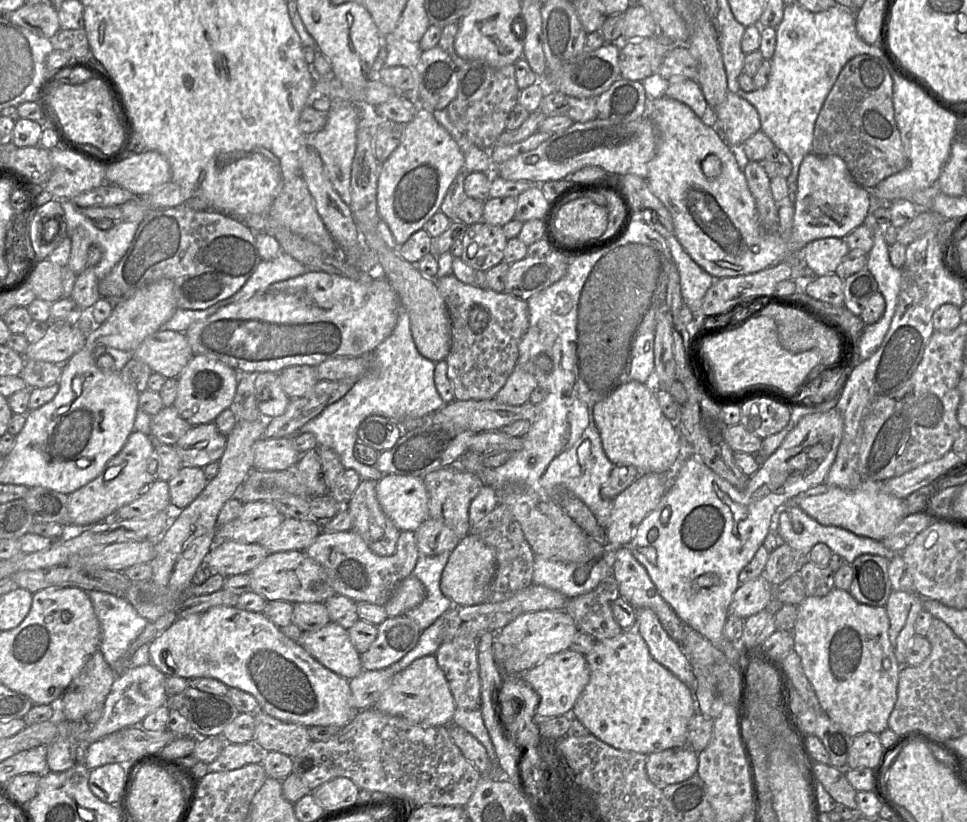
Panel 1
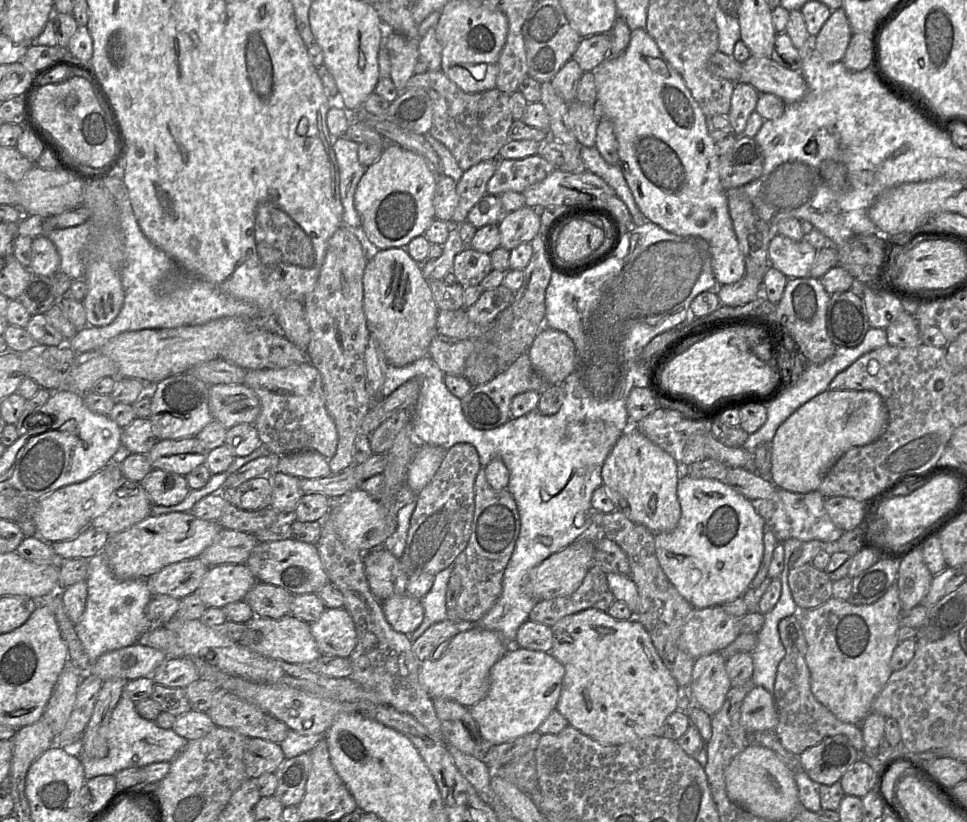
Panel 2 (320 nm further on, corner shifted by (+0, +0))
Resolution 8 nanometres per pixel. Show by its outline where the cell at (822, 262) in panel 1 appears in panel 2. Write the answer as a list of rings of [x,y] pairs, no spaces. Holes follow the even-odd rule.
[[[775,234],[768,247],[770,266],[789,278],[810,277],[817,250],[806,237],[799,241]]]

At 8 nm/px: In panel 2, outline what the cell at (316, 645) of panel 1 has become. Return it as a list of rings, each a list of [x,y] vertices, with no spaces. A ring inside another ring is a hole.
[[[293,615],[280,619],[253,616],[245,625],[245,633],[238,642],[263,656],[292,664],[302,664],[311,662],[322,655],[311,633],[310,625]]]

